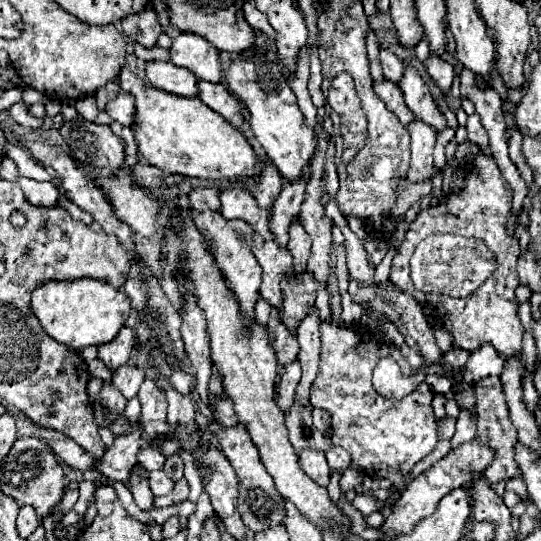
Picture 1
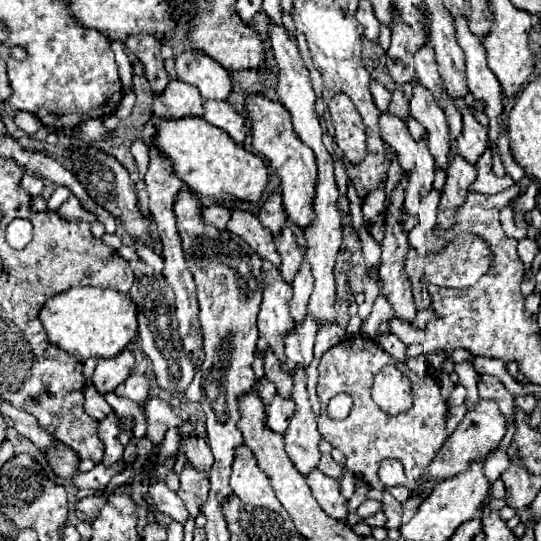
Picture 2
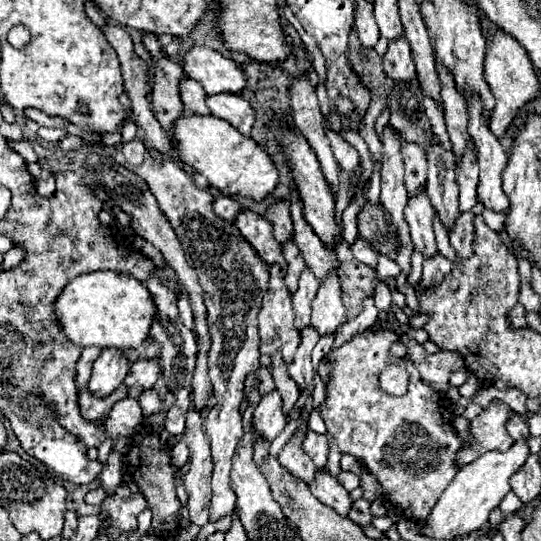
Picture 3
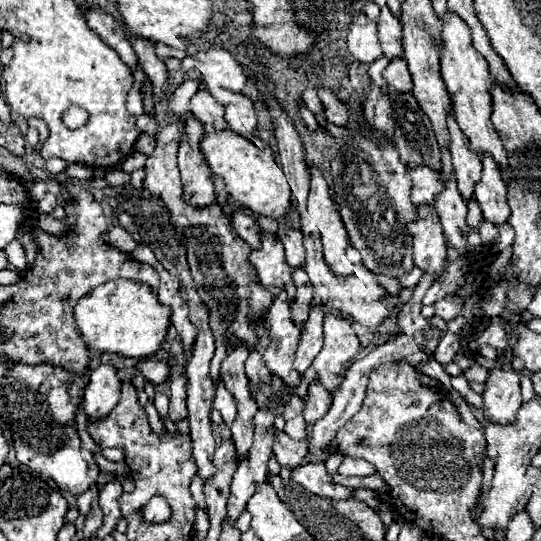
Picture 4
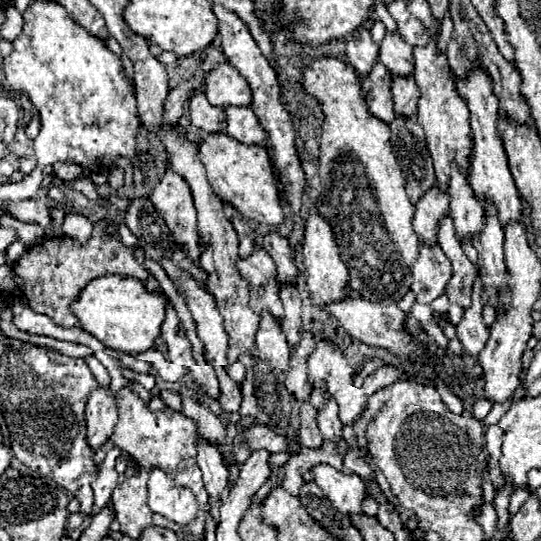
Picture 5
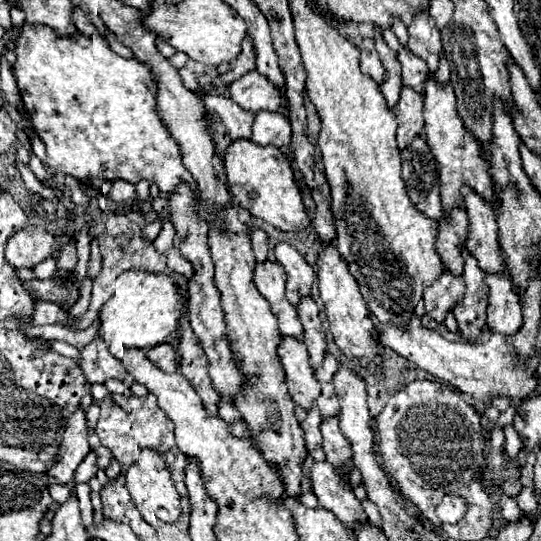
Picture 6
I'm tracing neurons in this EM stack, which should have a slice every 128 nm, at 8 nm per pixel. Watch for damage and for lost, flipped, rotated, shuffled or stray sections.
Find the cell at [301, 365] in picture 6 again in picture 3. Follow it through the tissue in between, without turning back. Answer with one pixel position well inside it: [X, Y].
[276, 317]

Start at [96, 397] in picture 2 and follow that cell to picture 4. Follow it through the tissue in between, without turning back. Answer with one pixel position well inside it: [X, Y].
[163, 467]

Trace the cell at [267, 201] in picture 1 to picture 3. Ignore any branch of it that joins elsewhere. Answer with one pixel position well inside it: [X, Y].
[280, 213]

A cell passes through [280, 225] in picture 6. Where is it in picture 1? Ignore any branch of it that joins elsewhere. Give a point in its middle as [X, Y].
[180, 136]

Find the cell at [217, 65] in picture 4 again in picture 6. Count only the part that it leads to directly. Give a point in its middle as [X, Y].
[253, 91]

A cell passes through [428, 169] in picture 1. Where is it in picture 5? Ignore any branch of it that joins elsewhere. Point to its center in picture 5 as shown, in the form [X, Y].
[430, 274]

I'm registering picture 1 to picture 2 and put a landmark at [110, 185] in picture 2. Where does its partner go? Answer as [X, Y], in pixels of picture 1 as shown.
[110, 174]

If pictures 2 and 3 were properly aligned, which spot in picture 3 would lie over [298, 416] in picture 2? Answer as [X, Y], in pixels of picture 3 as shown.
[296, 401]

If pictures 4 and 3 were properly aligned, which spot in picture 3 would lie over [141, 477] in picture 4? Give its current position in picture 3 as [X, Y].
[135, 471]

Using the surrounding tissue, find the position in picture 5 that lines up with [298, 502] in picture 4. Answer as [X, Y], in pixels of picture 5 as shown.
[305, 496]

